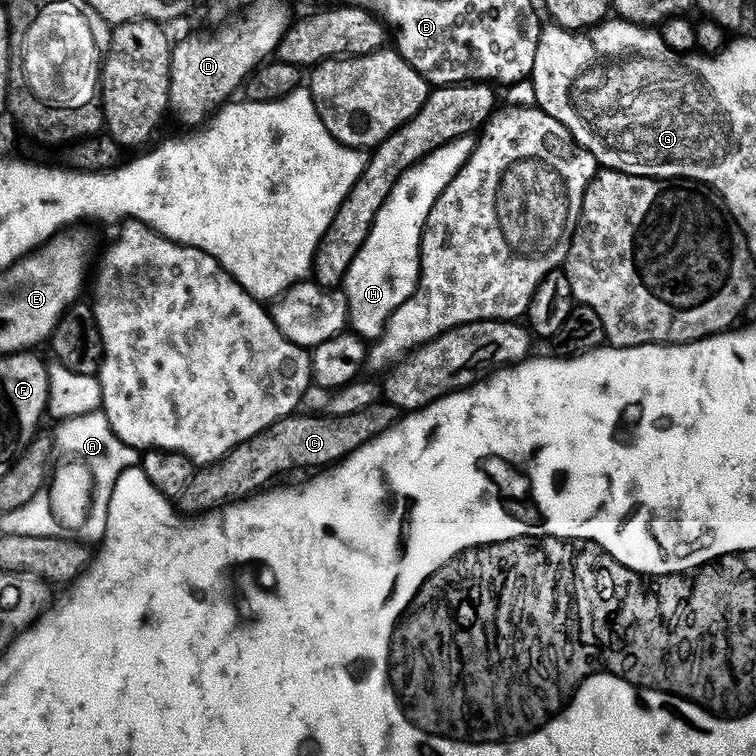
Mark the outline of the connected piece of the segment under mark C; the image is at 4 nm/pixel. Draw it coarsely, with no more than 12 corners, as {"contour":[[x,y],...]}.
{"contour":[[379,402],[287,416],[201,467],[181,513],[255,497],[287,468],[327,470],[394,427]]}

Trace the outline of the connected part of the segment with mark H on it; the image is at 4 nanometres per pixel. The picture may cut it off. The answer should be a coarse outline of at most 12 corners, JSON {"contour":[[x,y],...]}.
{"contour":[[466,135],[401,177],[342,285],[351,331],[379,340],[414,291],[440,195],[472,157]]}

